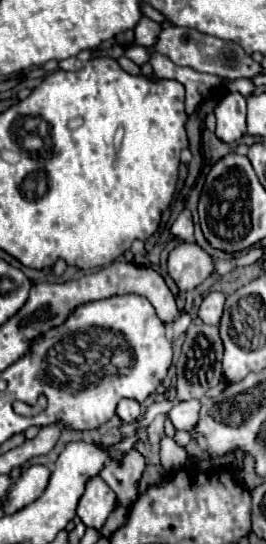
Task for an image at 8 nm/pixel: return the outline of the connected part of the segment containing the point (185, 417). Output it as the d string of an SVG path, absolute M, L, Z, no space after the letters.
M181 401L169 411L169 419L179 431L191 431L199 423L201 401Z

